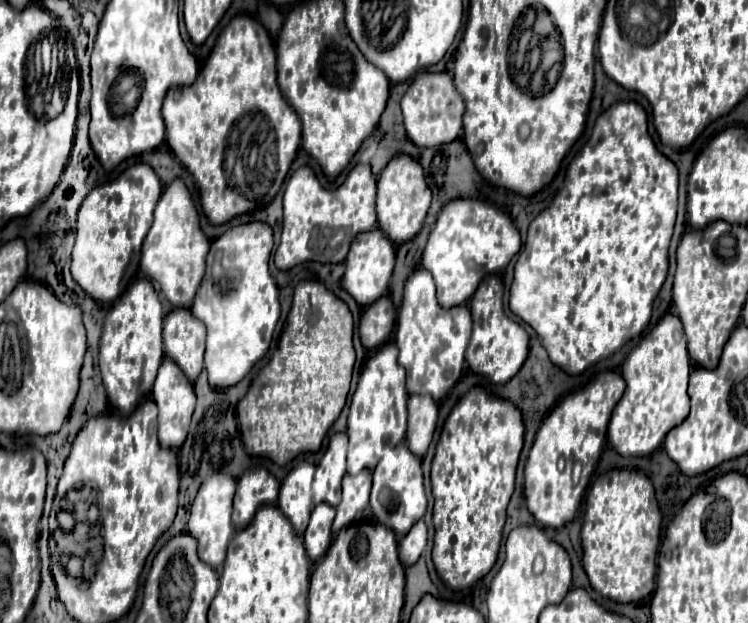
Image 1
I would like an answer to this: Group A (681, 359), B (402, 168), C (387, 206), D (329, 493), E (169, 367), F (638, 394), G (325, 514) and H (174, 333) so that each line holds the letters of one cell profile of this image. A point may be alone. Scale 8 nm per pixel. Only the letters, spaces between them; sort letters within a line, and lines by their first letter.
A F
B C
D
E
G
H

